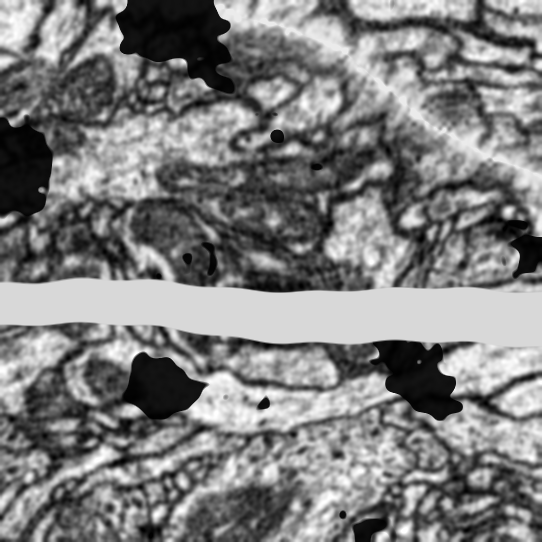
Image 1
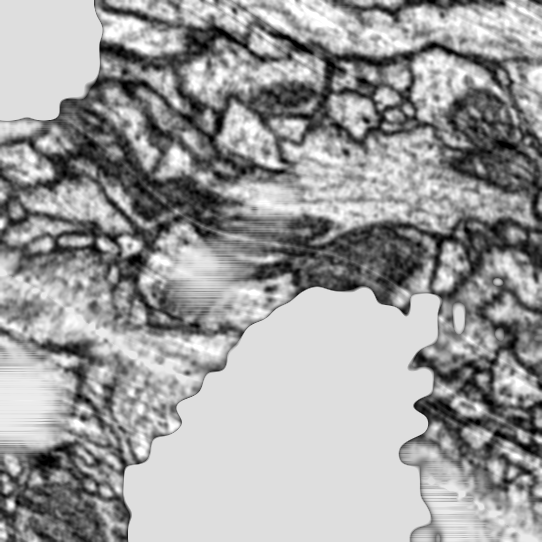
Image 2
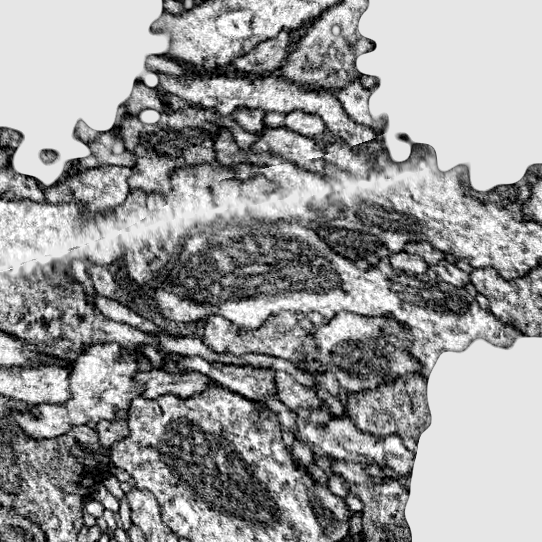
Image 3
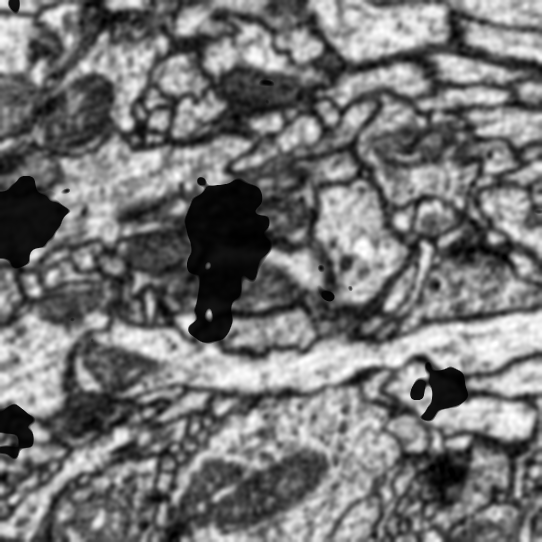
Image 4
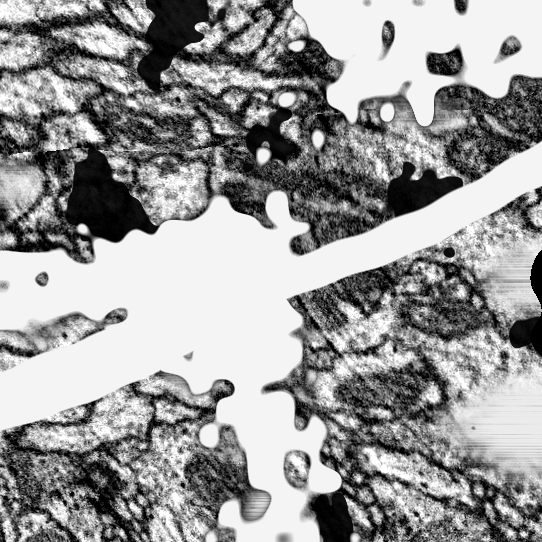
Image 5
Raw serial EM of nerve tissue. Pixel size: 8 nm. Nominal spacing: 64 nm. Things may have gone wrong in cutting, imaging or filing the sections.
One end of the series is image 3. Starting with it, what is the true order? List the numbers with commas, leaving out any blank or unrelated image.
3, 5, 4, 1, 2

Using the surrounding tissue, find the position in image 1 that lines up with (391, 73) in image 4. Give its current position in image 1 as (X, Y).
(394, 36)

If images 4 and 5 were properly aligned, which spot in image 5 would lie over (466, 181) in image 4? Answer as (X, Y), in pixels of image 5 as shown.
(44, 167)

